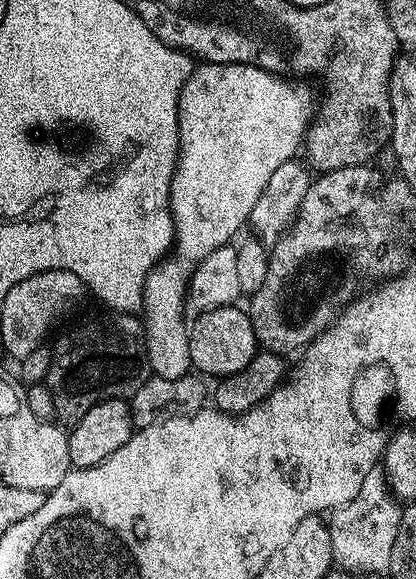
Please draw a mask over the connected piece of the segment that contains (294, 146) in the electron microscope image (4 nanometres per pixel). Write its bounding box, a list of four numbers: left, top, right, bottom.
[141,62,312,379]

